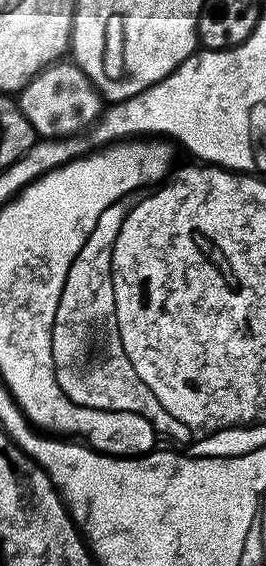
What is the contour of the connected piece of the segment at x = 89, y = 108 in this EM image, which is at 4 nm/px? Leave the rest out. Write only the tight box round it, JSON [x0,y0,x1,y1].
[19,61,103,139]

